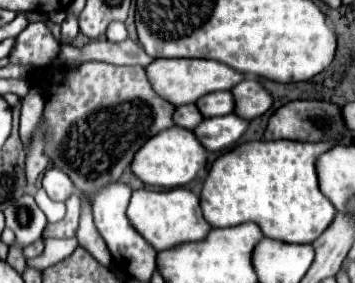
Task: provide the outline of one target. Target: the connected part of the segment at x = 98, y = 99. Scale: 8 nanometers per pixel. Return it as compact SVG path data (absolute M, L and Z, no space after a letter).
M85 62L85 64L81 64L79 68L67 68L67 66L59 66L59 64L49 64L49 66L45 66L43 70L41 70L41 68L33 68L33 72L31 72L31 76L29 76L29 82L31 82L33 88L39 88L41 94L43 94L43 98L45 98L43 128L41 128L41 132L43 132L43 142L47 142L45 154L51 158L51 162L53 162L55 168L63 170L63 172L71 178L71 182L75 184L77 192L79 192L83 198L87 198L87 200L93 200L95 190L101 190L103 186L107 186L107 184L111 184L111 182L117 182L117 180L121 178L121 174L129 168L129 164L131 164L135 152L143 146L143 142L147 142L151 136L159 134L161 130L167 130L167 128L173 126L173 110L175 110L175 106L169 104L167 100L163 100L161 96L157 96L157 94L153 92L153 88L151 88L151 84L149 84L149 80L147 80L145 68L141 68L141 66L113 66L113 64L105 64L105 62Z

